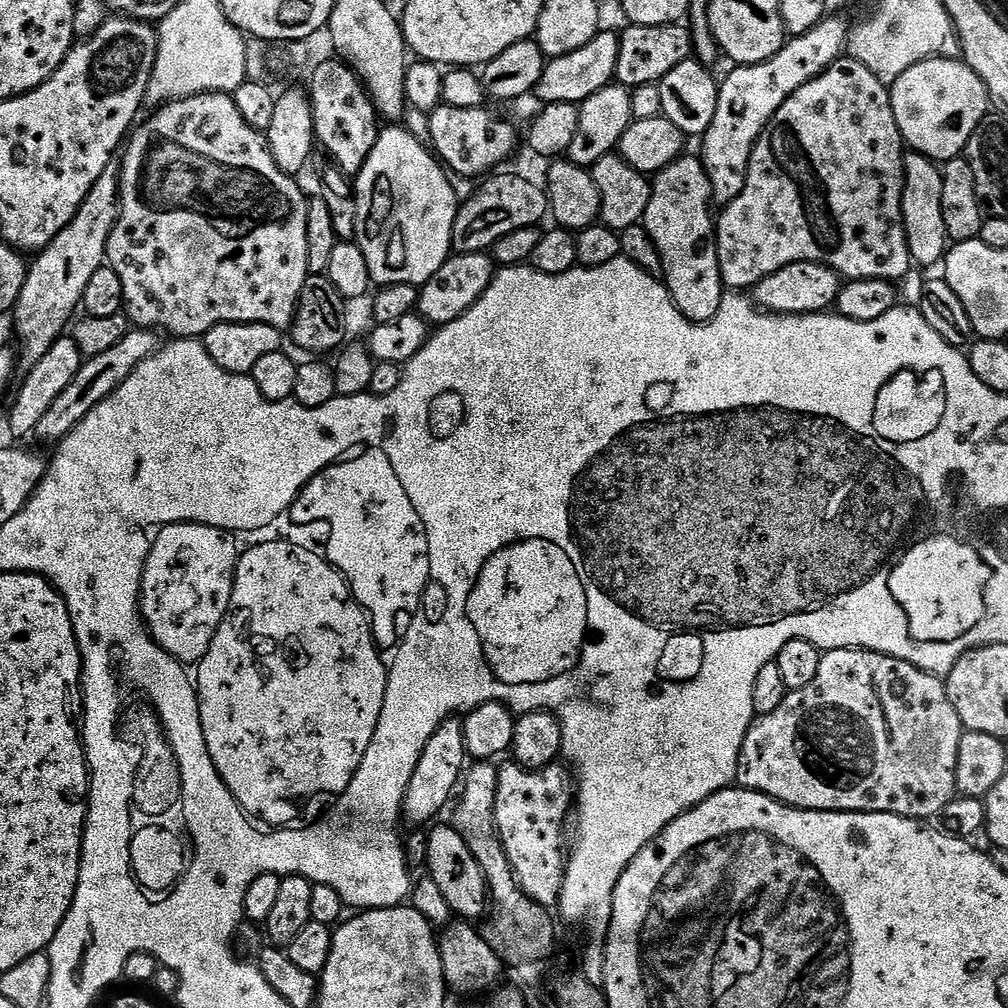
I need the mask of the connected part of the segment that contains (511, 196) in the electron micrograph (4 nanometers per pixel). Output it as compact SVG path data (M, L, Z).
M496 176L493 180L485 179L480 189L459 205L459 212L454 222L452 249L453 253L483 252L491 249L498 238L506 238L514 230L537 227L543 216L549 215L548 194L532 180L524 176Z

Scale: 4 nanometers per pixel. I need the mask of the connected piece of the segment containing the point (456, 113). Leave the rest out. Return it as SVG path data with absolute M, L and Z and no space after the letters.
M441 103L439 108L435 108L433 112L429 115L429 124L430 124L430 133L432 137L432 145L431 147L434 149L435 155L439 157L442 161L443 167L447 169L449 173L455 174L457 172L460 176L480 176L483 177L485 174L491 173L493 170L491 168L496 168L499 166L500 163L503 162L504 159L507 158L508 155L511 154L512 151L516 148L516 132L514 129L511 128L510 125L507 124L504 120L499 120L498 117L495 116L492 112L487 112L487 107L481 106L478 108L455 108L454 106L450 106L446 103Z

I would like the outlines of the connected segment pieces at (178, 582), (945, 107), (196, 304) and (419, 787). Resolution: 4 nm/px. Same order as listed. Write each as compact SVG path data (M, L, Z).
M165 524L155 533L152 549L144 564L140 590L141 616L149 636L155 644L162 646L162 650L166 650L166 654L185 666L197 665L207 653L211 639L228 612L224 604L192 604L192 568L196 568L196 564L192 564L192 560L196 560L196 556L192 556L192 544L196 544L196 540L192 540L192 532L196 532L195 524Z
M960 58L920 60L914 66L910 66L900 78L890 85L890 91L892 93L892 109L894 118L898 122L900 137L904 139L905 145L913 153L927 156L933 162L957 159L967 149L976 127L984 121L985 116L990 112L988 91L982 78L978 78L978 74L974 74L972 67L965 64Z
M203 92L197 96L187 96L185 100L169 100L157 112L160 113L136 137L133 135L127 141L120 173L120 217L117 218L108 239L106 264L122 281L123 311L129 321L137 328L169 332L169 337L172 338L202 338L219 324L265 324L281 330L291 329L302 286L309 277L306 250L309 197L304 196L303 190L296 185L297 181L293 177L278 170L268 149L267 135L250 126L246 119L242 118L229 93Z
M456 718L442 721L438 730L434 730L430 742L426 742L426 750L422 750L422 758L418 758L418 766L414 766L414 778L410 778L410 786L406 786L406 798L404 799L404 811L402 813L402 820L405 825L431 825L436 820L434 819L435 816L444 807L449 807L450 801L448 802L448 799L451 798L452 791L454 791L453 796L457 791L466 772L464 760L467 761L468 759L469 754L464 741L463 723Z

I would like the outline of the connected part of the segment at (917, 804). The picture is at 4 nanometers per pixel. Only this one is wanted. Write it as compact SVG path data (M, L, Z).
M834 648L821 655L818 675L814 682L810 682L810 686L791 689L782 706L778 706L778 710L753 720L742 742L735 783L741 788L761 792L778 802L789 804L792 808L805 808L811 812L885 812L928 822L931 821L931 816L939 817L944 807L957 795L958 742L964 737L965 731L958 718L958 710L954 710L945 681L941 677L933 676L910 662L902 662L881 652L867 652L865 648Z

